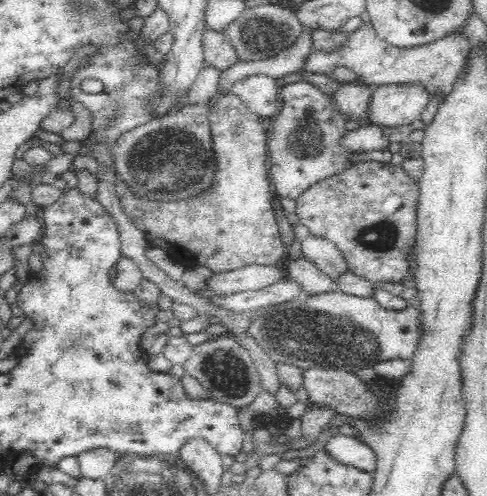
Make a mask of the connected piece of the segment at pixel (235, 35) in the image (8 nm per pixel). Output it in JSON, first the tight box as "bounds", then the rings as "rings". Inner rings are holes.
{"bounds":[222,3,304,63],"rings":[[[269,3],[247,8],[242,12],[242,16],[227,24],[222,33],[236,50],[239,60],[251,63],[272,58],[282,50],[292,47],[304,28],[294,11]]]}

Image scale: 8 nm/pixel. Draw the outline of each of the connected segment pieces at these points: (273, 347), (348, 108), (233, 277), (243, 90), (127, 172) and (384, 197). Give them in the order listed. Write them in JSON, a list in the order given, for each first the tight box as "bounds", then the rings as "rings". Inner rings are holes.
[{"bounds":[247,290,420,372],"rings":[[[334,290],[330,292],[322,292],[322,294],[314,294],[314,296],[301,295],[298,298],[287,300],[280,304],[274,304],[274,306],[268,306],[266,308],[258,308],[262,313],[260,316],[252,315],[255,311],[248,311],[247,314],[251,316],[250,324],[248,328],[248,334],[252,338],[256,339],[256,342],[269,354],[274,362],[281,362],[284,364],[291,364],[301,369],[322,368],[322,369],[338,369],[346,372],[353,372],[360,368],[373,368],[374,364],[382,362],[384,360],[390,360],[394,358],[402,358],[404,360],[412,360],[414,352],[416,352],[417,345],[420,344],[420,309],[416,300],[410,301],[404,310],[392,310],[387,309],[376,302],[373,297],[364,298],[361,296],[354,296],[341,290]]]},{"bounds":[330,80,374,124],"rings":[[[356,80],[351,83],[340,83],[338,90],[330,96],[334,107],[344,114],[347,120],[365,124],[373,92],[374,86]]]},{"bounds":[207,263,286,295],"rings":[[[283,263],[277,265],[248,265],[231,271],[212,273],[207,278],[207,289],[218,295],[231,295],[246,290],[260,290],[281,279],[286,272]]]},{"bounds":[230,74,280,118],"rings":[[[252,74],[230,86],[230,92],[242,99],[250,112],[260,117],[274,118],[279,110],[280,84],[264,74]]]},{"bounds":[111,101,216,201],"rings":[[[214,101],[205,105],[190,103],[163,117],[151,117],[146,124],[124,132],[111,148],[118,180],[136,192],[136,197],[148,198],[150,201],[176,201],[208,190],[212,176],[216,174],[208,118],[213,105]]]},{"bounds":[295,161,418,285],"rings":[[[360,161],[341,173],[327,176],[309,186],[298,196],[295,213],[300,224],[308,227],[308,234],[326,238],[341,250],[349,271],[370,282],[392,282],[413,285],[409,260],[415,248],[417,233],[418,182],[393,163]]]}]

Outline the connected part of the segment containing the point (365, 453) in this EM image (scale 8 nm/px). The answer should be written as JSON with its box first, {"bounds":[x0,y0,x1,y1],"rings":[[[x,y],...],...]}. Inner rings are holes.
{"bounds":[322,433,376,474],"rings":[[[334,433],[326,437],[322,447],[328,449],[332,458],[340,464],[358,468],[372,474],[376,470],[376,455],[372,448],[356,437]]]}

